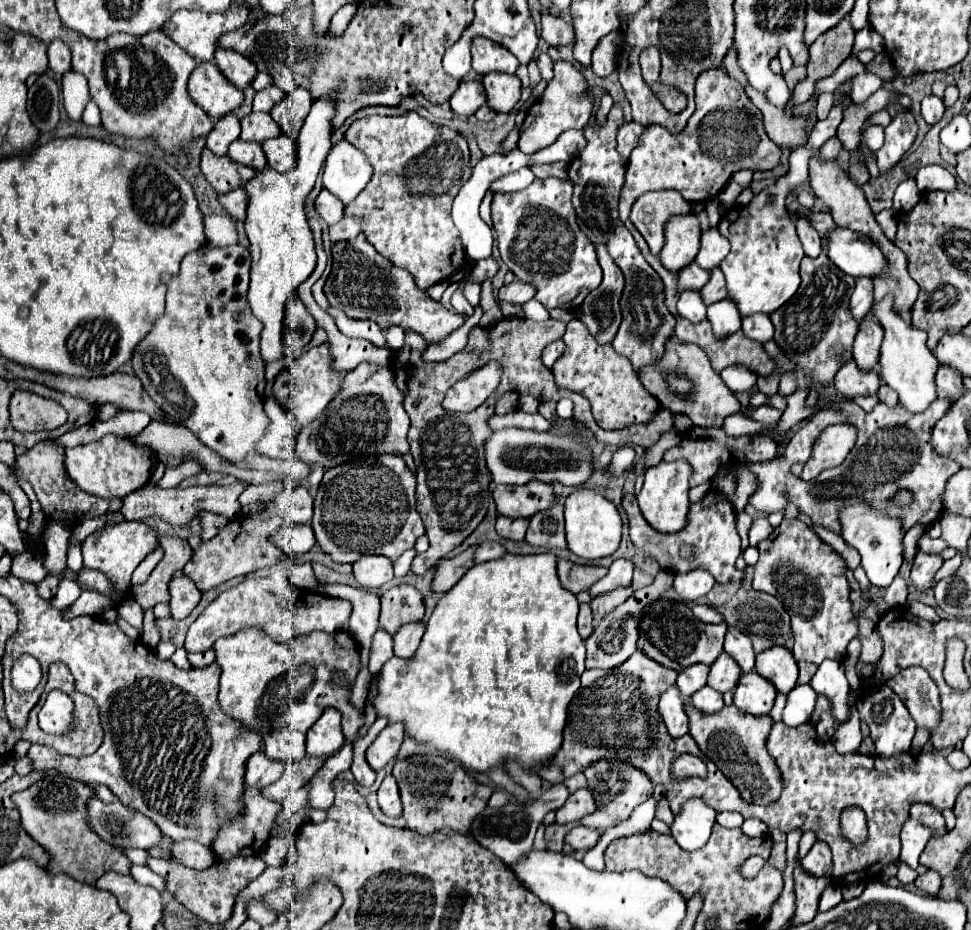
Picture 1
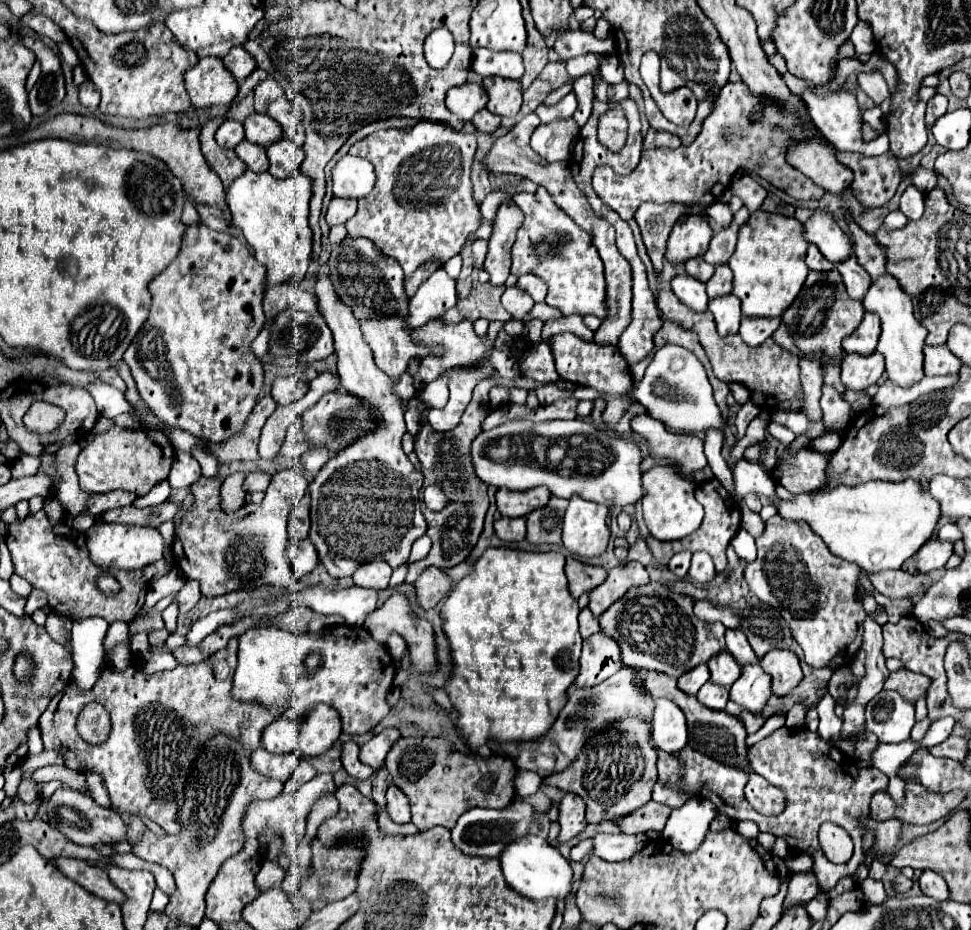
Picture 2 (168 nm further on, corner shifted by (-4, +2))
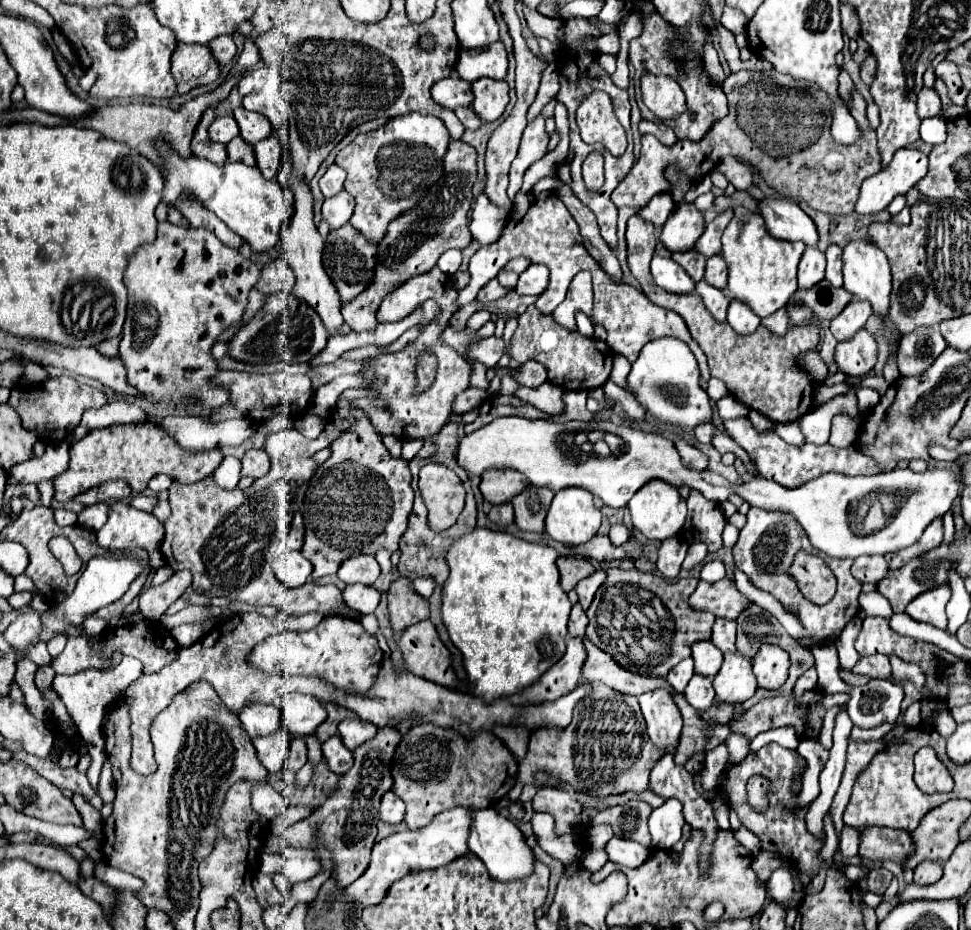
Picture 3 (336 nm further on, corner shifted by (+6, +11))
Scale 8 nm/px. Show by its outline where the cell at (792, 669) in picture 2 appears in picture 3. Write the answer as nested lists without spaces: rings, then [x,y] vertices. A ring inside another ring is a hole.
[[[765,645],[753,657],[753,673],[757,677],[759,687],[777,691],[787,681],[789,671],[789,655],[777,645]]]

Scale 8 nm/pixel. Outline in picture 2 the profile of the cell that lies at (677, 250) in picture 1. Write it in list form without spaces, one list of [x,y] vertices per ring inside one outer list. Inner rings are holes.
[[[689,214],[675,222],[669,240],[667,240],[667,262],[683,264],[689,258],[703,256],[709,248],[713,232],[705,220],[705,216]]]

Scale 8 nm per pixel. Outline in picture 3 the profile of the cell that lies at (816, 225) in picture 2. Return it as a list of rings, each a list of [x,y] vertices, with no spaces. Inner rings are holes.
[[[763,197],[759,203],[759,215],[765,221],[765,229],[771,237],[783,241],[803,241],[809,247],[817,245],[815,223],[807,213],[789,197]]]

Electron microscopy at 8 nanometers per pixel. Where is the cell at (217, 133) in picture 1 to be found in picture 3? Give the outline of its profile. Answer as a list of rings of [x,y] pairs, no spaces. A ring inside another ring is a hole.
[[[217,117],[213,121],[213,125],[209,127],[211,141],[221,143],[221,145],[227,145],[237,135],[239,135],[239,125],[233,117]]]

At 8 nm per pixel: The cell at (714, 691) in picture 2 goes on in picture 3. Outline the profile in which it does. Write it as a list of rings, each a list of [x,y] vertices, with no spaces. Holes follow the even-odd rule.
[[[693,675],[683,695],[685,695],[687,703],[697,711],[709,709],[715,701],[715,691],[711,687],[711,679],[703,677],[703,675]]]

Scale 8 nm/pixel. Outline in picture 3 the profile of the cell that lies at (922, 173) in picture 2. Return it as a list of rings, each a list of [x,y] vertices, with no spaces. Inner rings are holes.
[[[899,149],[891,165],[871,175],[861,185],[855,213],[873,215],[883,211],[897,195],[905,195],[927,173],[927,155],[915,149]]]

